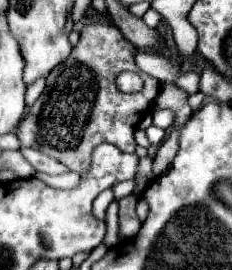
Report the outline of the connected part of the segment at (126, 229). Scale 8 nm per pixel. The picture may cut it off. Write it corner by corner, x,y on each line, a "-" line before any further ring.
126,196
122,200
118,200
120,204
120,238
132,238
138,234
142,222
136,216
136,196

